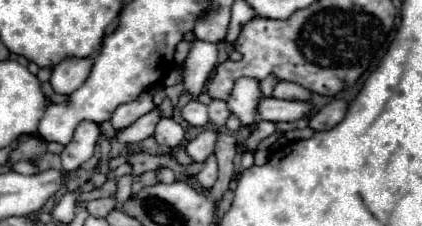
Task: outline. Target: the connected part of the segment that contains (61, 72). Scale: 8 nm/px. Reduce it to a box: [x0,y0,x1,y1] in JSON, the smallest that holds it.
[51,56,93,94]

